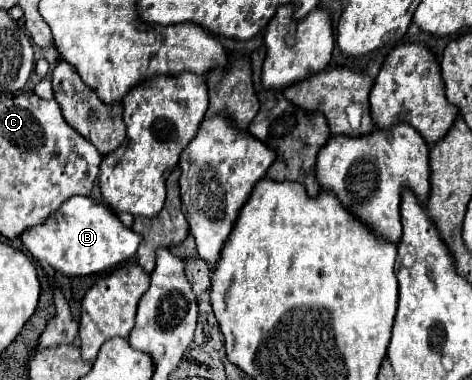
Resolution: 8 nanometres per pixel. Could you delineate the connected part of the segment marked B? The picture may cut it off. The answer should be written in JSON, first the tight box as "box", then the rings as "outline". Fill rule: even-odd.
{"box":[21,197,143,275],"outline":[[[71,197],[45,225],[35,225],[35,229],[21,233],[21,243],[33,259],[65,275],[93,275],[115,267],[137,253],[141,239],[143,237],[125,227],[113,211],[95,203],[91,197]]]}

